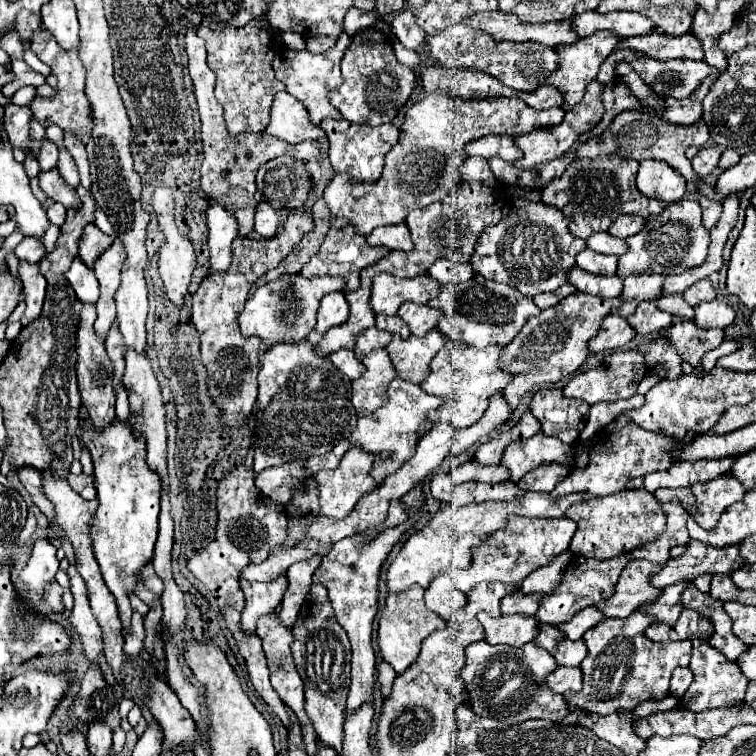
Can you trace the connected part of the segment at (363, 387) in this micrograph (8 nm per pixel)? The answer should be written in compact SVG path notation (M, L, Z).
M385 349L371 351L363 365L367 371L353 381L353 407L359 417L365 417L385 405L387 385L397 377L397 371Z

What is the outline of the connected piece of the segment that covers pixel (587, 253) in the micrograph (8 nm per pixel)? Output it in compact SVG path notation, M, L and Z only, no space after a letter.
M585 249L577 255L575 265L595 275L613 275L617 271L617 257L601 255L601 253L593 253L591 249Z

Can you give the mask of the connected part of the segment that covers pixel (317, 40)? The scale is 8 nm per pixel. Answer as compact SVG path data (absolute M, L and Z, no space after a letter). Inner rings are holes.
M309 37L307 39L307 49L313 51L313 53L323 53L327 49L331 49L335 45L335 39L333 37Z

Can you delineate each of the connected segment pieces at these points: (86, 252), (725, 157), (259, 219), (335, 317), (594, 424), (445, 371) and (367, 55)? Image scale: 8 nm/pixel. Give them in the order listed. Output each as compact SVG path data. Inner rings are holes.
M89 223L83 229L81 241L79 241L79 257L85 261L85 265L93 267L95 259L113 243L113 237L105 235L97 225Z
M725 149L723 155L721 155L721 159L719 159L719 167L721 167L721 169L729 169L729 167L737 165L739 157L741 157L741 155L739 155L735 149Z
M259 201L257 209L255 209L255 227L253 227L253 229L255 229L261 237L269 239L269 237L273 237L273 235L277 233L277 227L279 227L277 211L275 211L269 203Z
M329 293L321 299L315 331L319 335L325 335L325 331L329 327L337 327L339 323L345 323L347 317L349 317L349 305L345 301L345 295L343 293Z
M635 395L631 399L619 400L615 402L599 402L591 405L591 413L589 413L589 421L585 425L585 429L579 435L579 441L587 441L591 439L597 431L601 431L603 427L607 427L609 421L615 421L617 415L621 415L623 411L629 409L637 409L641 407L645 401L645 395Z
M451 339L447 341L447 345L433 357L429 377L421 383L421 389L427 391L429 395L443 397L445 407L439 407L437 411L433 411L433 415L429 415L429 427L425 427L421 435L437 427L439 423L451 423L455 429L465 429L475 425L481 419L481 415L489 407L489 399L493 397L493 393L503 391L511 379L511 375L499 369L501 353L503 353L501 345L475 349Z
M375 27L361 29L353 35L351 45L341 59L341 73L345 81L339 89L329 93L331 105L341 111L345 121L371 127L391 123L415 87L415 73L395 59L389 37Z

